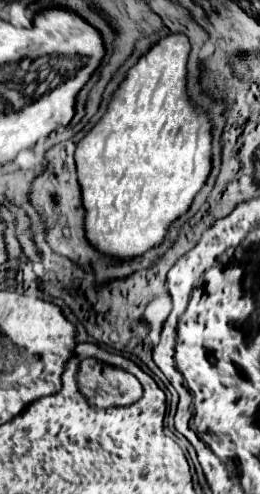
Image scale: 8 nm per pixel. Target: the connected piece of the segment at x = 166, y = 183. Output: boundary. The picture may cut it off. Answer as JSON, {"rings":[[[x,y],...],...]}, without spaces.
{"rings":[[[169,35],[129,71],[113,95],[105,117],[79,141],[75,163],[87,207],[87,237],[107,255],[133,259],[157,245],[171,221],[181,217],[211,171],[211,125],[185,97],[185,65],[189,41],[185,35]]]}

